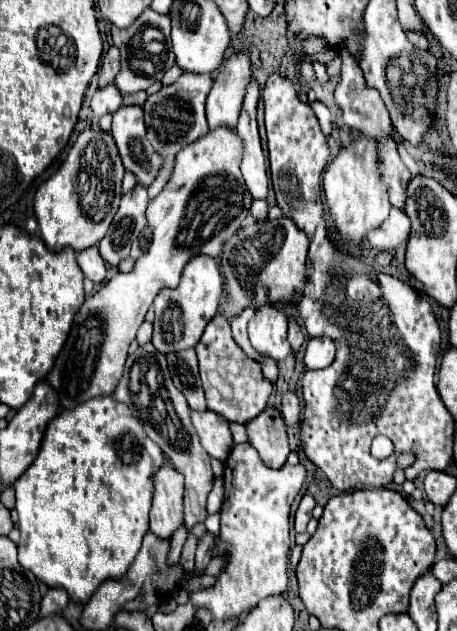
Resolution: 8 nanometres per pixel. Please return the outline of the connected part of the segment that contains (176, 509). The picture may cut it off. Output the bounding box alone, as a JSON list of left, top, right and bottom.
[150,459,184,539]

